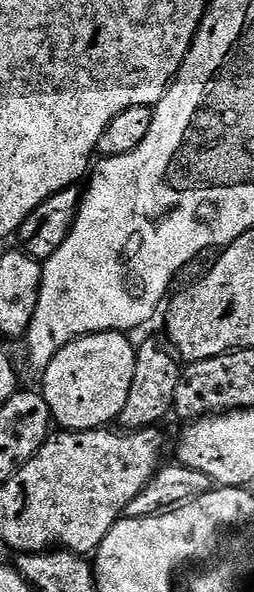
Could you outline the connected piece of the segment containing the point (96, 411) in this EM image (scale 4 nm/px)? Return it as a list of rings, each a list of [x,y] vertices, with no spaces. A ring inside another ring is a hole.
[[[101,331],[95,335],[82,335],[79,339],[74,339],[68,345],[64,345],[60,349],[60,353],[56,353],[56,357],[52,357],[50,364],[41,372],[42,387],[40,386],[40,393],[44,397],[44,401],[48,401],[51,420],[59,428],[67,431],[96,431],[113,424],[117,420],[118,415],[124,409],[124,401],[128,401],[128,389],[132,389],[132,373],[136,369],[136,357],[134,356],[136,347],[133,342],[130,344],[130,339],[129,334],[121,331]]]

